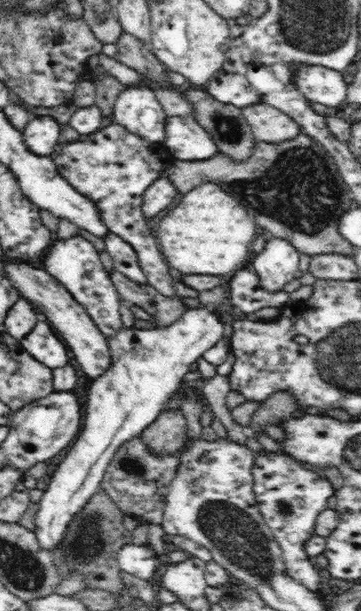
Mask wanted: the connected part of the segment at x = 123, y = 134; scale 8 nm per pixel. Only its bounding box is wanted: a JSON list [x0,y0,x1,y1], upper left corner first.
[50,122,176,297]

